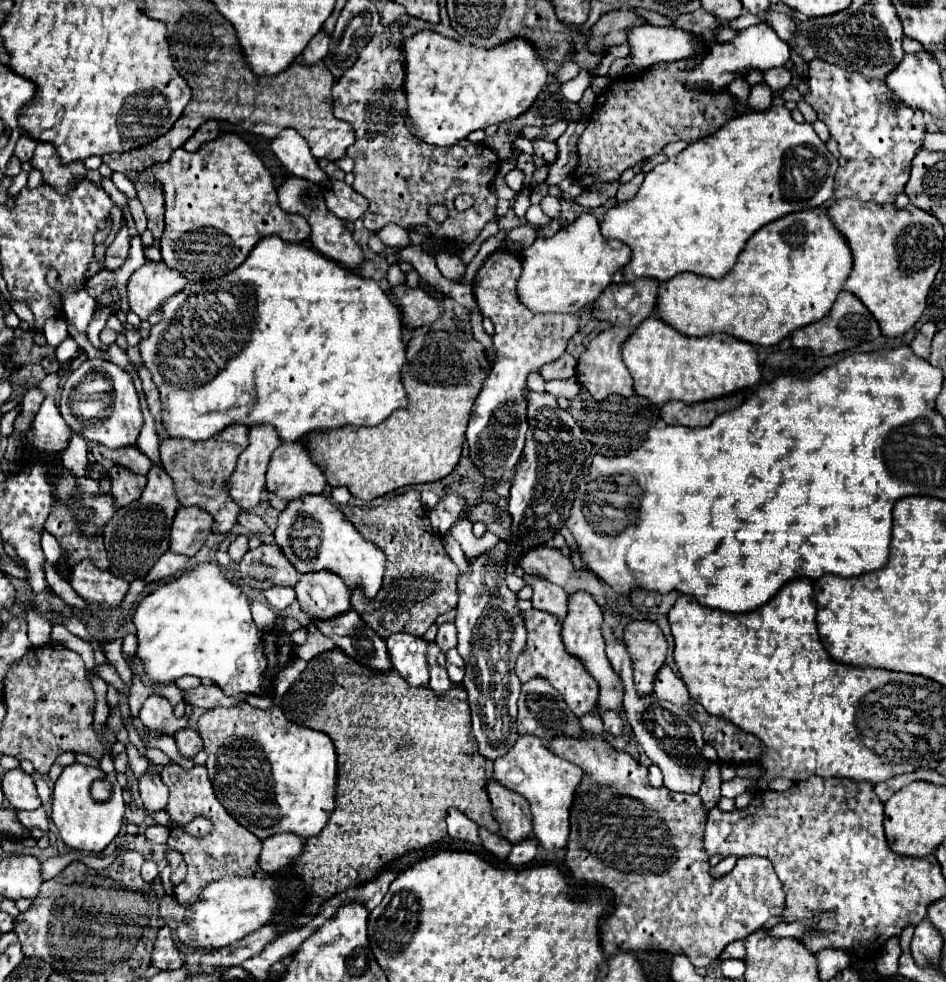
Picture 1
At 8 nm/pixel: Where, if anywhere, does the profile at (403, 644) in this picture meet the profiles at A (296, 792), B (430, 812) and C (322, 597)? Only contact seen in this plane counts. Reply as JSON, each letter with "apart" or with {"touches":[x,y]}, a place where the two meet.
{"A":"apart","B":{"touches":[406,682]},"C":"apart"}

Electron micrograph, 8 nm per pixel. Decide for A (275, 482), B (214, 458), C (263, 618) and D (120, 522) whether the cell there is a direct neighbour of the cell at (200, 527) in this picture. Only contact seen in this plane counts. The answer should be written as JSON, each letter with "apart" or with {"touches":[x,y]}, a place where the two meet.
{"A":"apart","B":{"touches":[204,511]},"C":"apart","D":{"touches":[170,528]}}

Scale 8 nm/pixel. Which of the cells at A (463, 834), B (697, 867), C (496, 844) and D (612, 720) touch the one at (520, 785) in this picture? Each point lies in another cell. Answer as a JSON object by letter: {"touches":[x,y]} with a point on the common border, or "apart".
{"A":"apart","B":{"touches":[574,790]},"C":"apart","D":"apart"}

